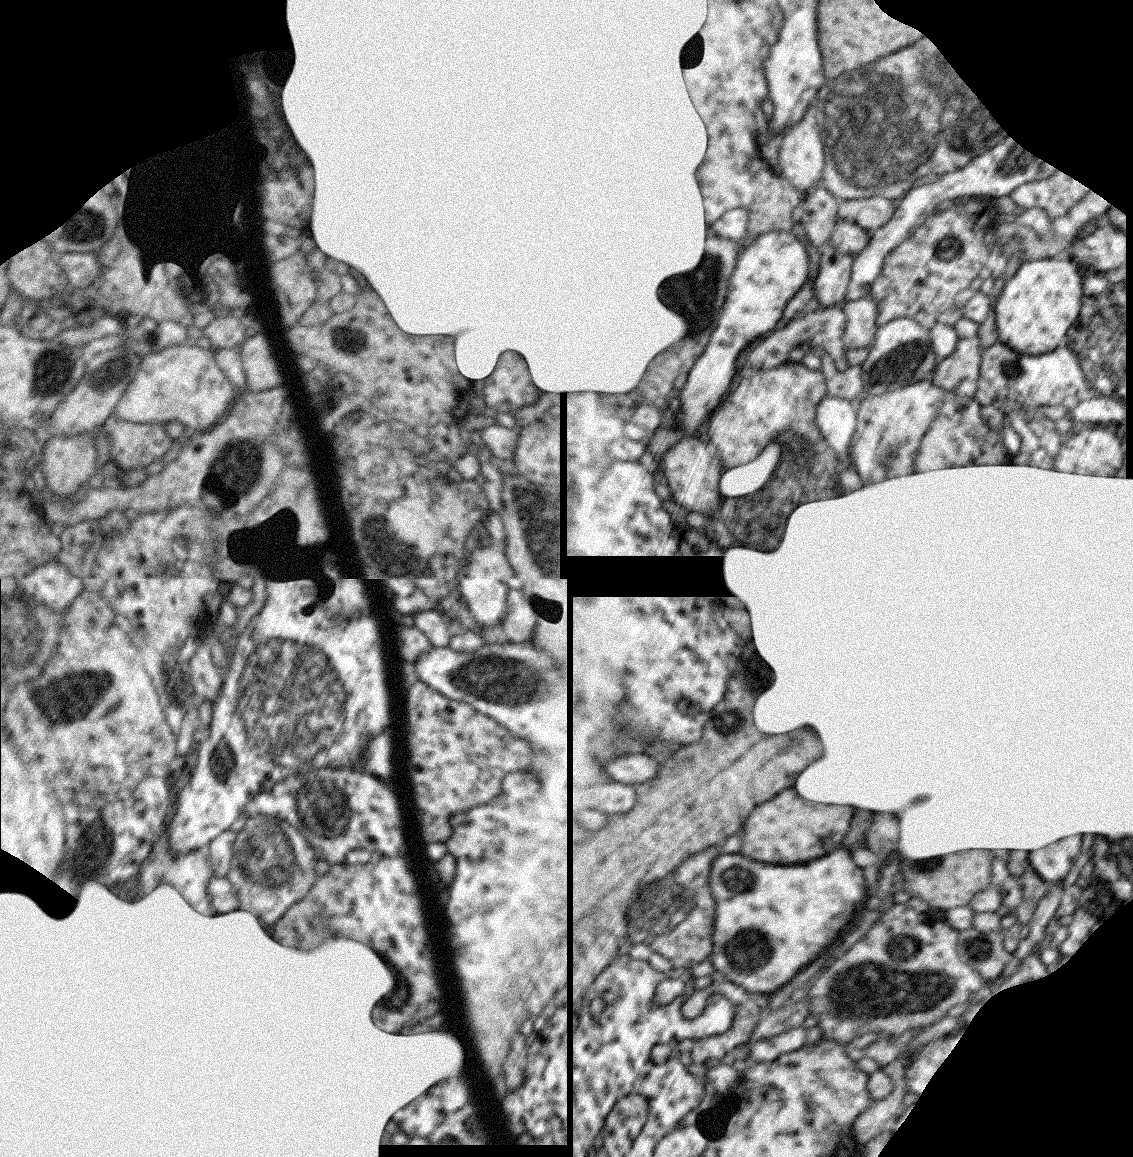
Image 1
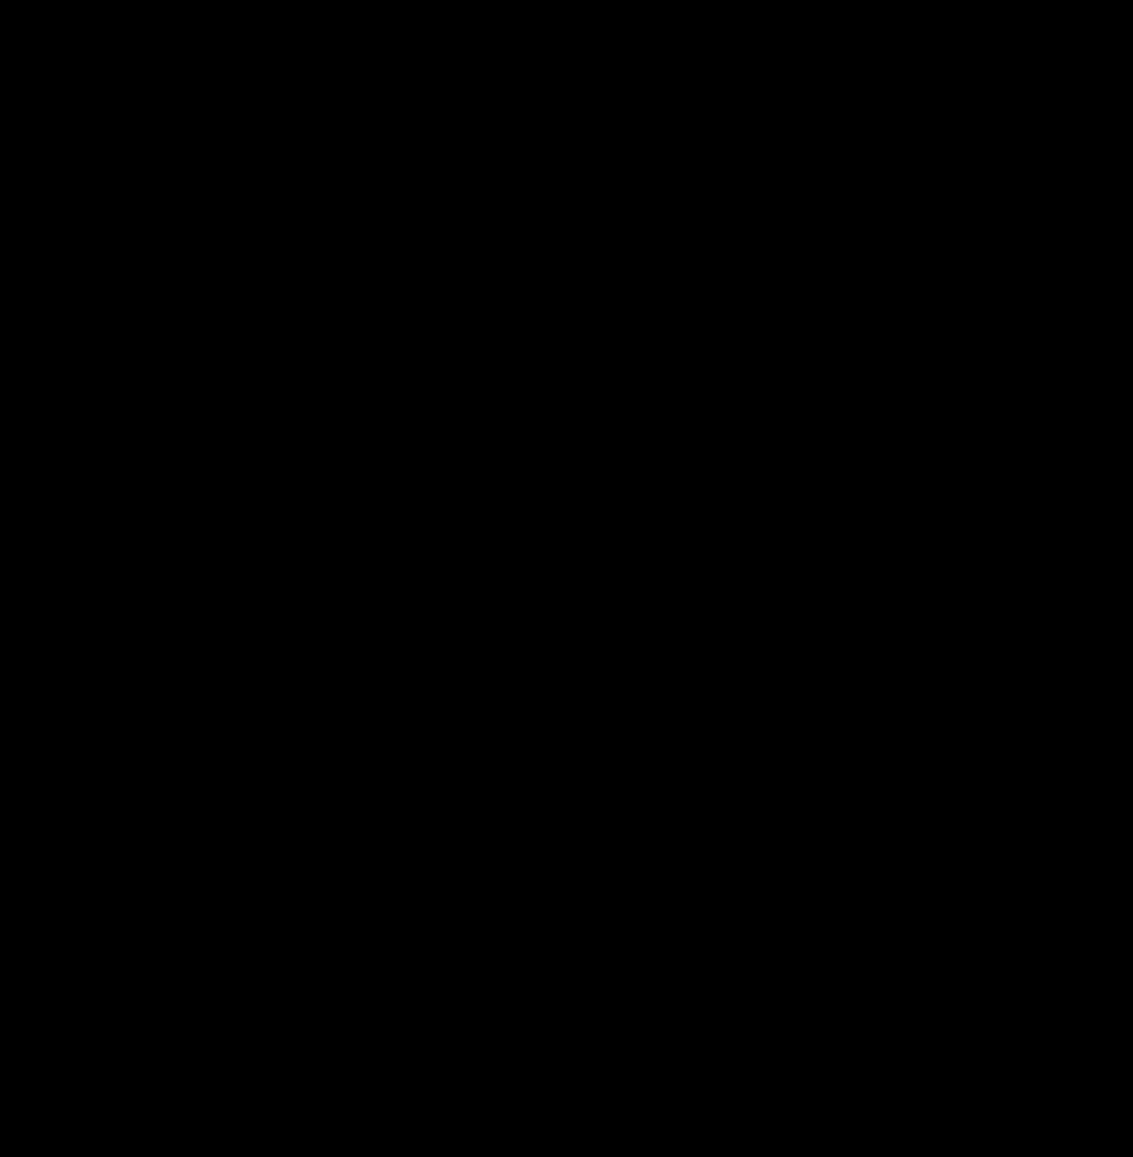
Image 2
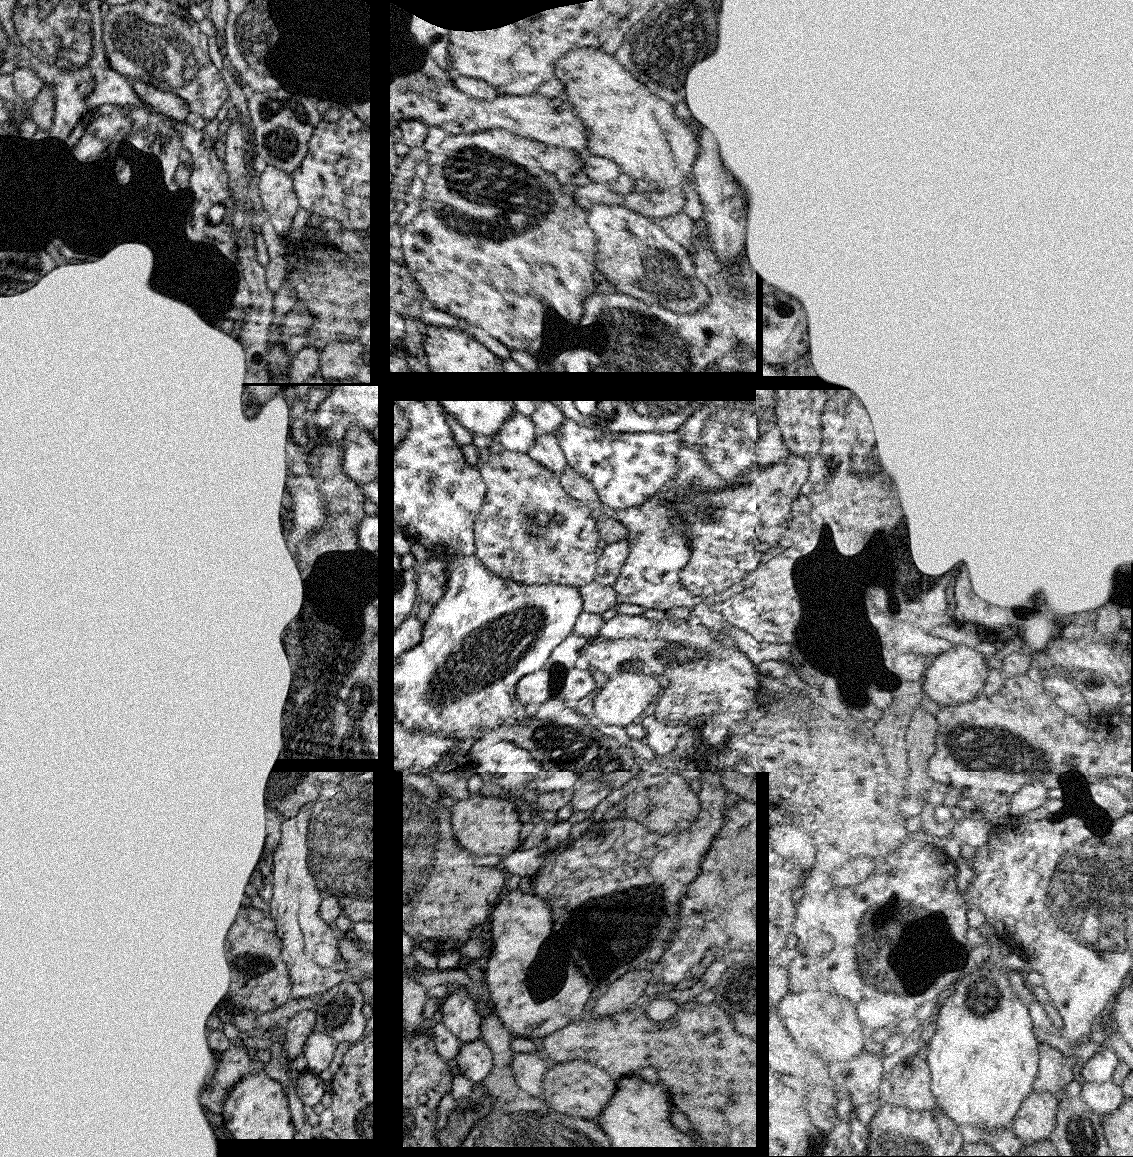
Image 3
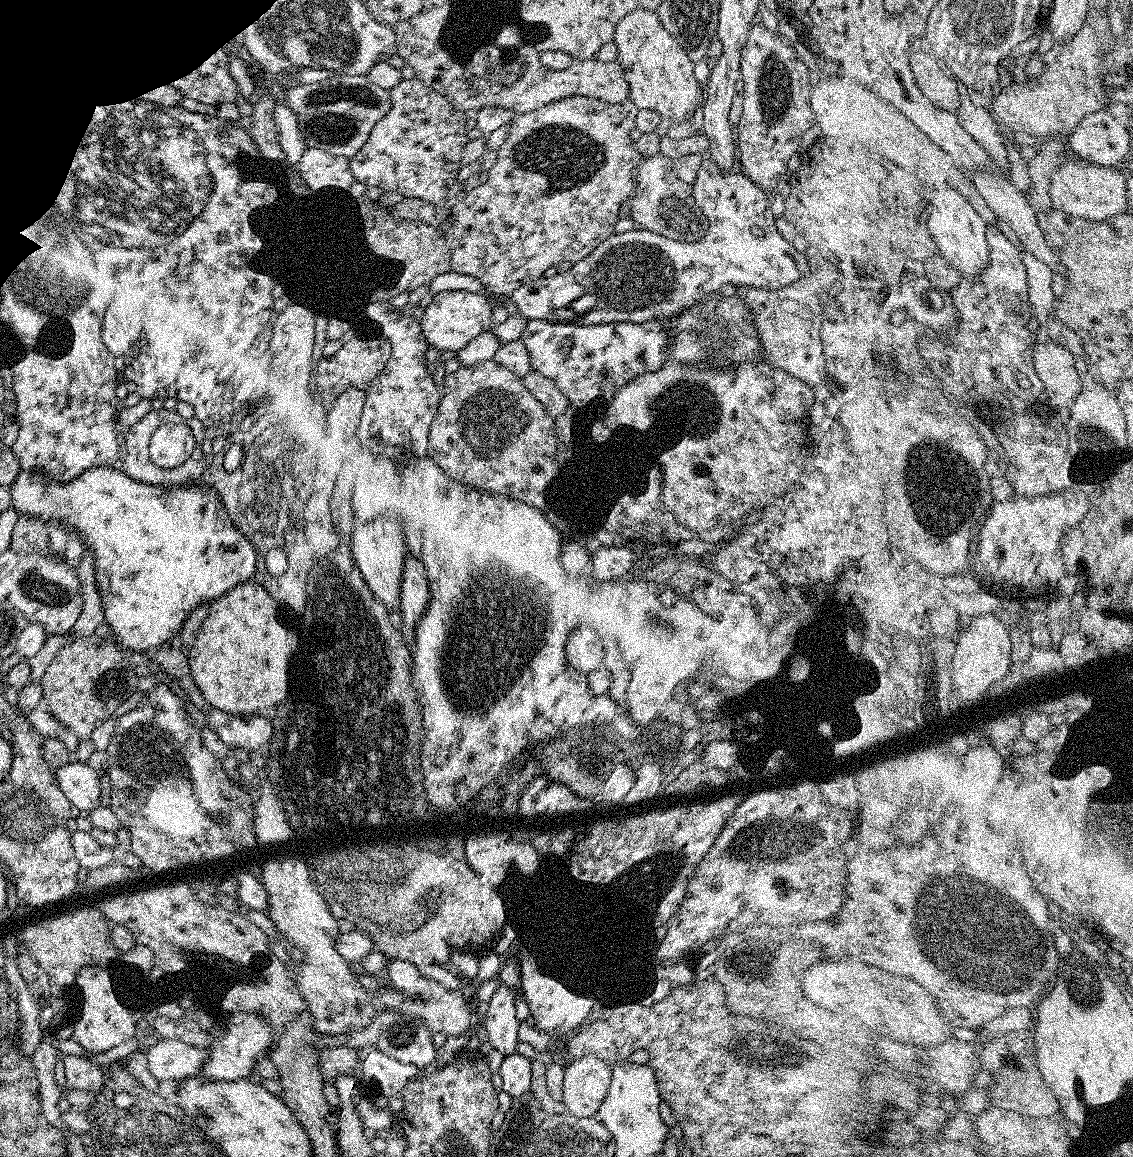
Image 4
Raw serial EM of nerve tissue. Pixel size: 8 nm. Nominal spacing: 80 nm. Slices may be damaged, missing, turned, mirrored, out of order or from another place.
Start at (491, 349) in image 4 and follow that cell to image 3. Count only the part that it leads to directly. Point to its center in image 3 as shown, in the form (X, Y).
(517, 436)

